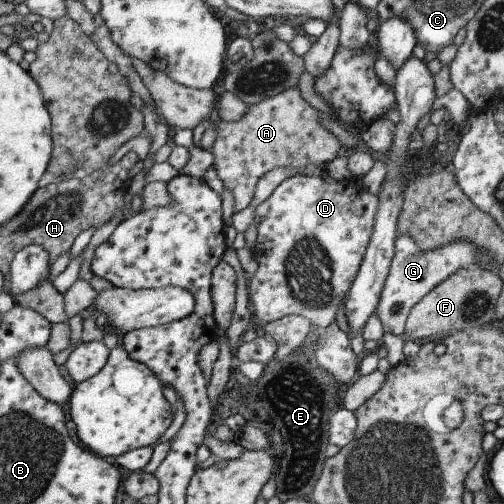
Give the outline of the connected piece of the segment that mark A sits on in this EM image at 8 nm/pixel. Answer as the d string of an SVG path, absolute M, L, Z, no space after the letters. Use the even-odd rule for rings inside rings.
M295 89L281 91L272 98L249 106L247 113L235 121L221 121L217 126L217 137L209 152L213 154L213 165L217 176L223 182L223 186L233 192L233 213L239 213L248 207L253 198L257 180L266 172L277 166L301 166L304 164L316 164L325 174L326 165L337 154L344 150L337 139L322 126L324 118L319 111L314 110L300 98L300 92Z

